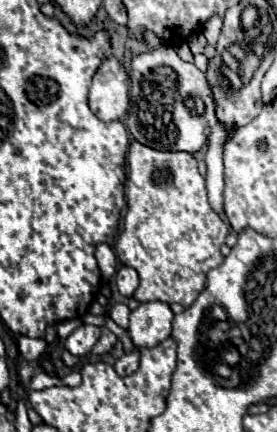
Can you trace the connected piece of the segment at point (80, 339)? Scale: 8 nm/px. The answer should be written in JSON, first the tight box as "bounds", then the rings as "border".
{"bounds":[66,325,100,357],"border":[[[82,325],[66,339],[66,349],[76,357],[84,357],[84,355],[88,355],[92,351],[98,337],[100,337],[100,327]]]}

